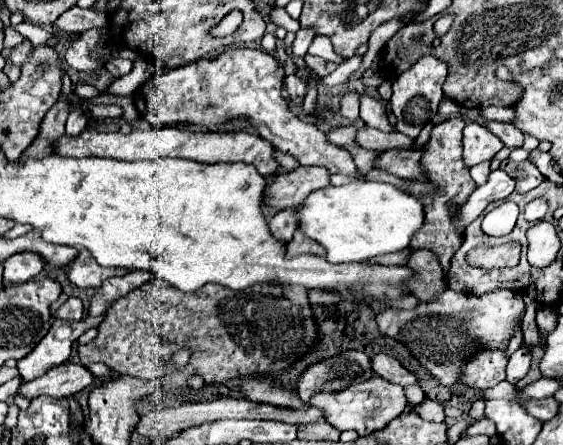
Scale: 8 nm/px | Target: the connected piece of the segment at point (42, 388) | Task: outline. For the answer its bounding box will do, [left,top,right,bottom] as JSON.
[16,363,98,401]

